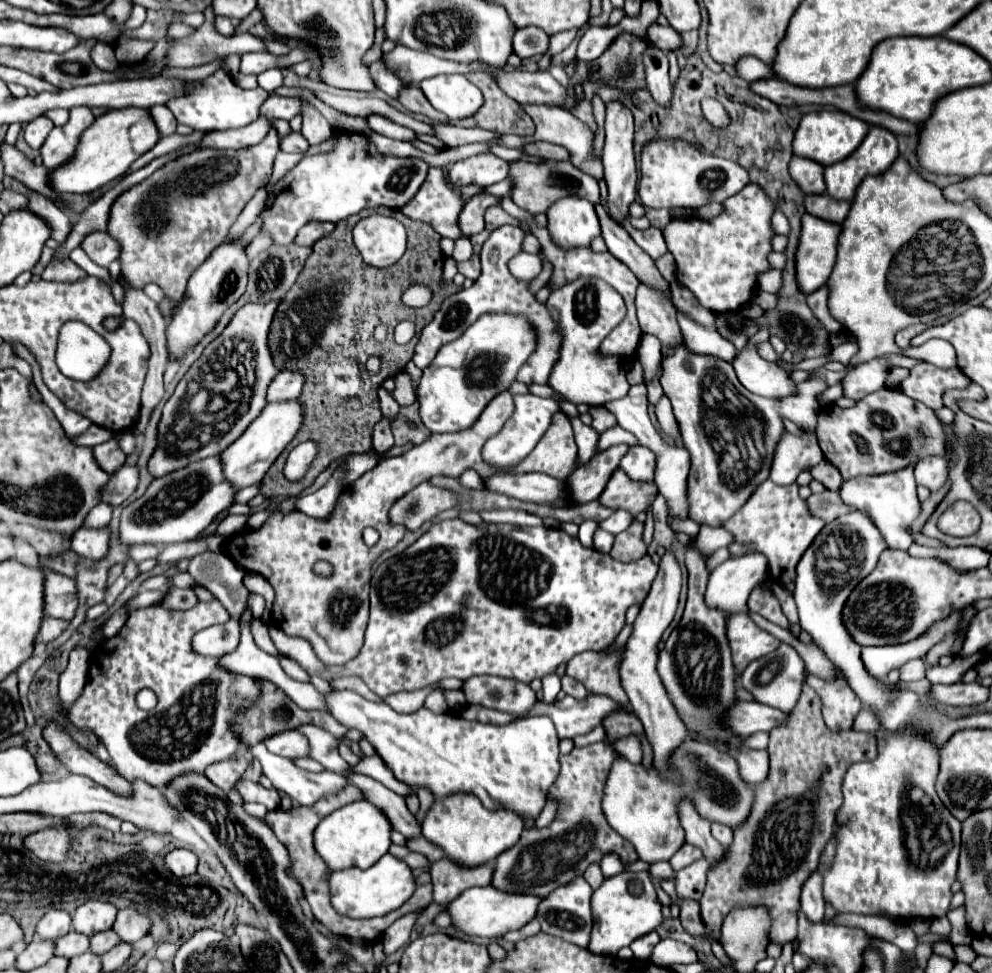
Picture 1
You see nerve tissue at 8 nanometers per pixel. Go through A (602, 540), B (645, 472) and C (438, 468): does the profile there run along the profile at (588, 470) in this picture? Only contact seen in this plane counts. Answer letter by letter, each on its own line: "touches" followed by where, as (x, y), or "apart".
A: apart
B: touches (624, 456)
C: touches (571, 473)

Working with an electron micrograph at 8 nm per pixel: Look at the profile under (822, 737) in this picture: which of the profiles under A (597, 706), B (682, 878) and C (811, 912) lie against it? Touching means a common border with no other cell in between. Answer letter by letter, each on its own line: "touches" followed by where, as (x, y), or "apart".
A: apart
B: touches (705, 883)
C: touches (803, 885)

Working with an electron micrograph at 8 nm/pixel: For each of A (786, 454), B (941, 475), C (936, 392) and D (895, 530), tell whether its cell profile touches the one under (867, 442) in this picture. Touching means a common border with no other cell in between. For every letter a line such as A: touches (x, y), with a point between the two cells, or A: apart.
A: touches (818, 444)
B: touches (930, 455)
C: touches (916, 400)
D: touches (878, 474)

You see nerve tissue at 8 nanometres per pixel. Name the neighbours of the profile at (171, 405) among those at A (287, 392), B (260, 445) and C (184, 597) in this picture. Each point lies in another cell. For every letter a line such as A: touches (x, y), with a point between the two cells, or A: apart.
A: touches (269, 385)
B: touches (245, 429)
C: apart

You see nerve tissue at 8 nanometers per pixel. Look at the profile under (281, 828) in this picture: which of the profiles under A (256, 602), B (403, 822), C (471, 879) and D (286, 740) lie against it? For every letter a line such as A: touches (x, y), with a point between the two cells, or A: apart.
A: apart
B: touches (357, 786)
C: touches (432, 890)
D: apart

